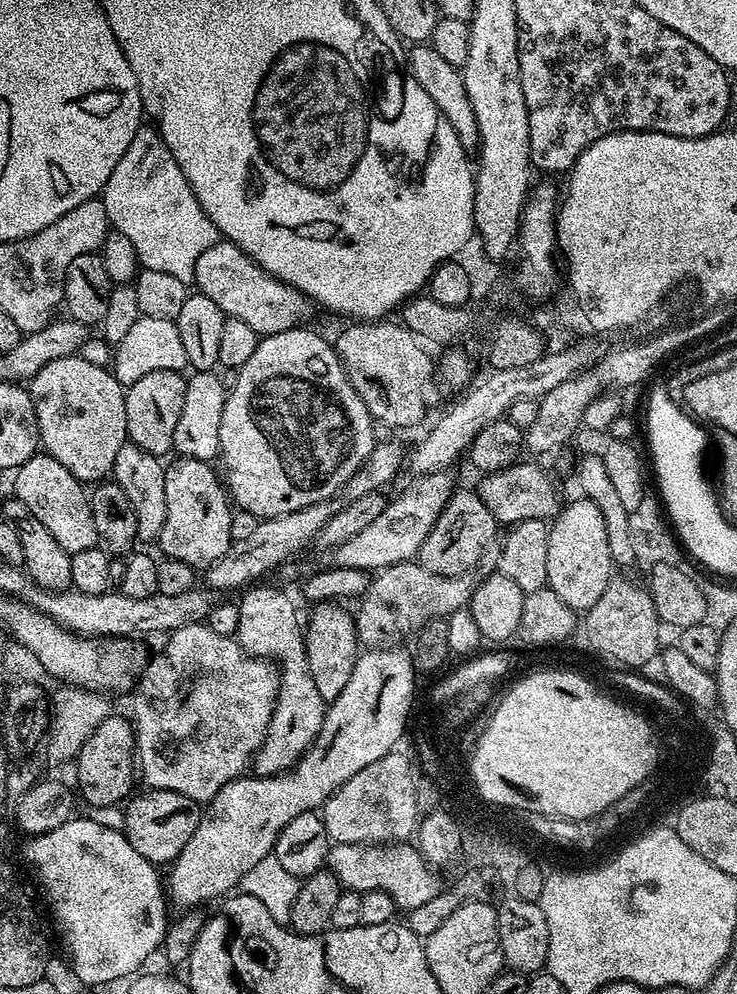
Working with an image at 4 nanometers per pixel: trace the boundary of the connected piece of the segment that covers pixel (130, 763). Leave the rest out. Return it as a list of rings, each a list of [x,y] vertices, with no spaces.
[[[117,714],[105,717],[101,724],[86,738],[85,744],[74,759],[74,766],[76,766],[77,784],[75,784],[75,787],[78,789],[78,792],[78,787],[80,787],[80,792],[84,795],[85,805],[88,808],[110,807],[127,801],[134,792],[134,789],[132,789],[132,776],[134,780],[138,772],[138,765],[136,763],[136,733],[131,719],[124,717],[123,720]]]

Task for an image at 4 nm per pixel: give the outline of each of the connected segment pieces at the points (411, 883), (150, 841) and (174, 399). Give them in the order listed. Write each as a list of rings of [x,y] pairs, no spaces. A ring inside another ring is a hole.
[[[400,842],[395,846],[333,843],[329,847],[326,864],[347,891],[361,894],[385,892],[390,894],[397,909],[409,910],[429,902],[442,889],[442,883],[438,877],[432,876],[433,869],[419,847],[412,845],[411,848],[410,845],[408,842]]]
[[[144,790],[144,793],[133,795],[127,801],[124,811],[124,837],[146,858],[157,866],[171,865],[178,854],[182,854],[182,848],[194,834],[194,830],[202,819],[202,808],[197,801],[189,796],[183,796],[180,792],[170,790]]]
[[[154,370],[154,374],[146,374],[143,378],[138,378],[138,382],[127,385],[124,401],[128,440],[150,454],[167,457],[167,452],[173,451],[174,429],[182,414],[182,402],[186,402],[187,385],[185,373],[174,370]]]

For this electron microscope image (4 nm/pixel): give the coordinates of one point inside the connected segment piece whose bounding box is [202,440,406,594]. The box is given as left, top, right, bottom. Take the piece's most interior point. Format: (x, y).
(277, 538)

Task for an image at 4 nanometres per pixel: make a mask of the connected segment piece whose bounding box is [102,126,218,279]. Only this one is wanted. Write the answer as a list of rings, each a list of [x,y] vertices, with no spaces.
[[[141,126],[136,131],[134,142],[126,146],[126,154],[122,154],[118,166],[114,166],[114,174],[106,182],[102,193],[106,206],[109,225],[115,231],[126,234],[134,250],[138,250],[141,268],[163,270],[165,274],[174,274],[174,278],[182,276],[194,277],[194,266],[198,262],[198,254],[210,246],[214,246],[218,233],[214,222],[202,210],[190,182],[182,174],[174,154],[166,146],[160,133],[152,126]]]

